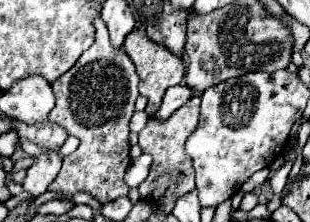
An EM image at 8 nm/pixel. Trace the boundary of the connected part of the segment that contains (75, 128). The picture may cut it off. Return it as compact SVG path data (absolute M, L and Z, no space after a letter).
M95 19L95 29L97 29L95 43L77 59L77 63L67 73L63 73L53 83L53 93L57 97L57 105L49 113L49 121L65 127L69 131L69 135L79 137L81 145L73 155L63 159L63 167L61 167L57 179L49 185L49 191L61 191L67 195L67 199L71 199L71 195L75 195L79 191L87 191L101 205L105 205L117 197L127 197L127 193L129 193L129 187L123 181L123 177L131 163L131 159L129 159L129 121L135 113L135 99L139 95L139 91L137 91L139 77L137 77L135 65L129 59L129 55L125 53L125 49L123 47L117 49L111 45L107 27L101 19Z

